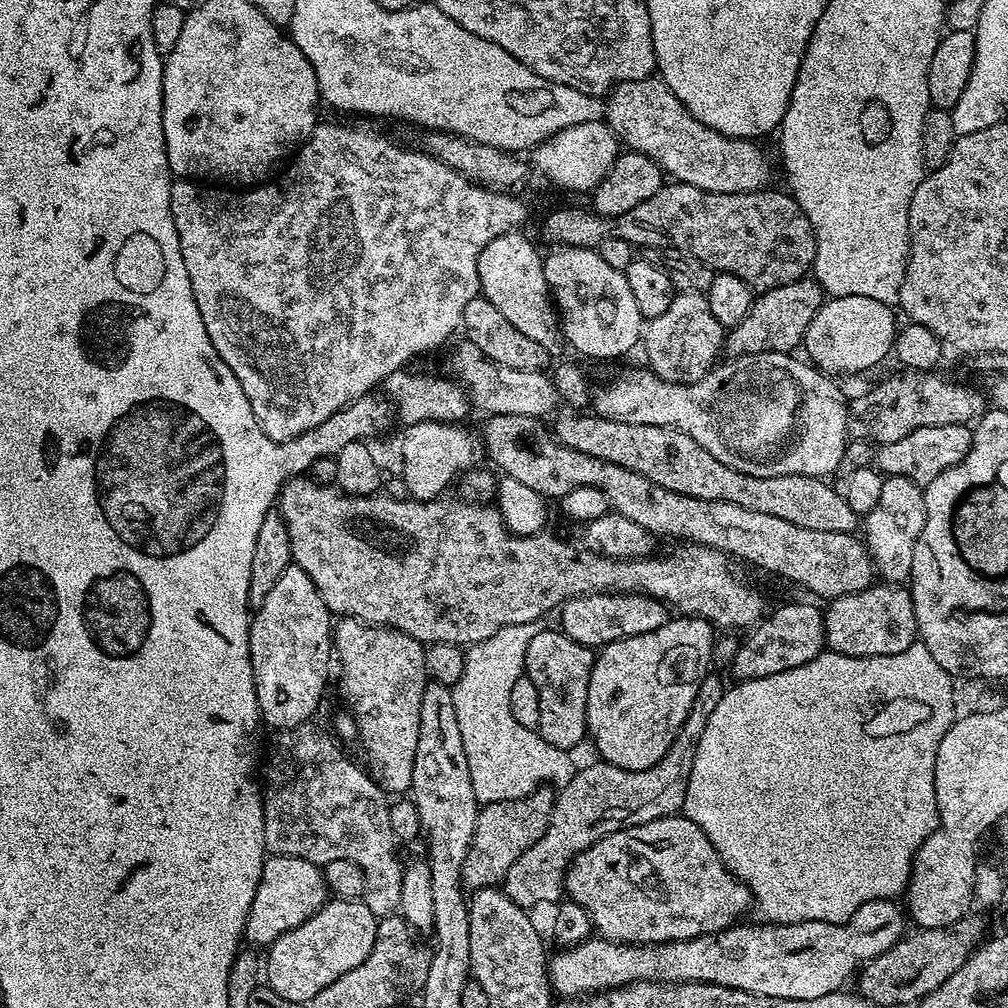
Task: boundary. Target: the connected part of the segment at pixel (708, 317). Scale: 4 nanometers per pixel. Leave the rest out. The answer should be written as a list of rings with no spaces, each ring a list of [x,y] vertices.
[[[673,295],[670,307],[658,314],[658,318],[647,321],[642,332],[642,349],[648,359],[647,367],[661,380],[675,384],[693,384],[701,380],[721,359],[725,344],[726,330],[718,318],[710,314],[707,295]]]

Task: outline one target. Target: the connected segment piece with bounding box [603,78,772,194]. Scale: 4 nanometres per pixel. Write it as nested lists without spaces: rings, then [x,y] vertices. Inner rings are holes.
[[[659,78],[617,84],[606,97],[603,119],[627,151],[644,154],[673,181],[714,194],[758,192],[769,187],[772,172],[755,139],[739,140],[710,130],[678,102]]]

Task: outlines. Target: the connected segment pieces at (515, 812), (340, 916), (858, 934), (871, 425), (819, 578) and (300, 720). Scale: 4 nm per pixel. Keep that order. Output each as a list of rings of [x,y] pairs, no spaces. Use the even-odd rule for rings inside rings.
[[[541,786],[517,800],[503,800],[497,804],[485,804],[476,813],[476,825],[470,848],[460,871],[463,887],[468,890],[491,888],[499,885],[504,876],[518,862],[518,858],[542,834],[552,817],[554,792],[551,787]]]
[[[329,899],[314,915],[306,918],[302,926],[294,926],[294,930],[286,930],[286,934],[282,934],[274,943],[267,945],[267,987],[272,988],[274,994],[282,994],[282,998],[287,998],[290,1002],[302,1002],[307,1005],[314,998],[314,994],[338,982],[338,978],[342,978],[346,970],[354,970],[362,966],[362,962],[366,962],[366,954],[370,954],[370,946],[374,946],[377,923],[376,915],[360,900]]]
[[[871,900],[858,906],[845,924],[737,922],[720,932],[711,932],[693,940],[670,940],[667,944],[618,944],[603,938],[589,938],[572,948],[557,951],[557,956],[553,955],[548,965],[548,978],[553,993],[560,998],[576,998],[581,994],[602,992],[606,988],[621,988],[623,984],[633,984],[635,980],[717,984],[766,998],[822,998],[822,994],[841,991],[847,985],[844,983],[851,976],[853,979],[861,965],[893,948],[905,935],[904,916],[894,905],[892,900]]]
[[[905,371],[905,376],[894,376],[882,384],[876,384],[869,392],[851,397],[848,405],[848,431],[857,440],[866,440],[873,446],[898,442],[922,426],[946,426],[947,424],[971,425],[986,410],[983,391],[975,392],[968,384],[955,384],[935,371]]]
[[[489,415],[486,421],[482,448],[487,459],[492,459],[503,475],[516,478],[540,496],[559,498],[570,494],[570,490],[597,488],[606,494],[609,505],[618,514],[630,518],[630,522],[638,522],[653,537],[673,536],[676,542],[705,544],[725,552],[729,558],[745,560],[764,572],[801,584],[806,591],[821,596],[824,602],[861,592],[874,583],[872,555],[859,535],[810,530],[783,518],[734,506],[734,502],[690,498],[666,490],[666,486],[658,486],[658,482],[650,482],[650,478],[634,470],[568,448],[534,417]]]
[[[291,563],[288,569],[278,578],[277,584],[270,590],[270,595],[262,606],[255,609],[248,625],[248,645],[250,646],[250,662],[254,670],[256,697],[260,707],[260,718],[265,725],[275,730],[293,728],[299,724],[309,723],[312,716],[320,708],[320,699],[324,696],[324,687],[328,684],[328,667],[334,664],[332,646],[333,613],[328,611],[326,602],[322,602],[322,594],[310,582],[310,574],[298,565]]]

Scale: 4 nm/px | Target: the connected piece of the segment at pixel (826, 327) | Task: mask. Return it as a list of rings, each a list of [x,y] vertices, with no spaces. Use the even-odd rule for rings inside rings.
[[[834,296],[825,299],[824,305],[814,314],[814,322],[804,335],[803,351],[808,351],[807,359],[815,367],[825,374],[837,374],[836,372],[864,372],[875,364],[883,362],[893,351],[898,331],[895,328],[895,316],[893,305],[883,304],[874,298],[862,298],[861,296]]]

